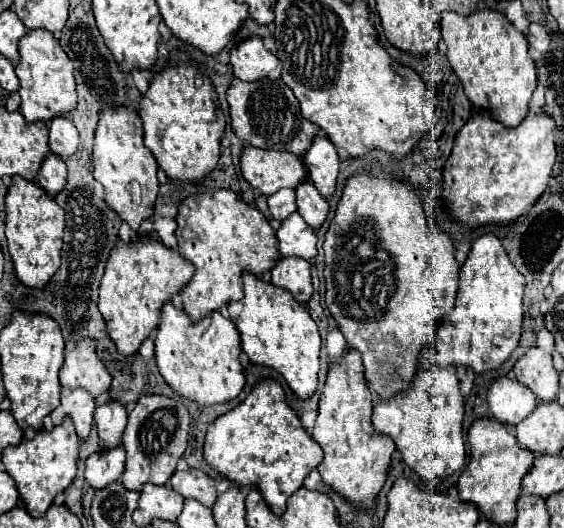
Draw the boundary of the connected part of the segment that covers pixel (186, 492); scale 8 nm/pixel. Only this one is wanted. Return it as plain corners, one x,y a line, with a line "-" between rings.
188,470
188,472
176,472
170,478
170,486
174,492
178,492
184,500
194,498
202,502
204,506
212,508
216,502
216,482
208,478
204,472

